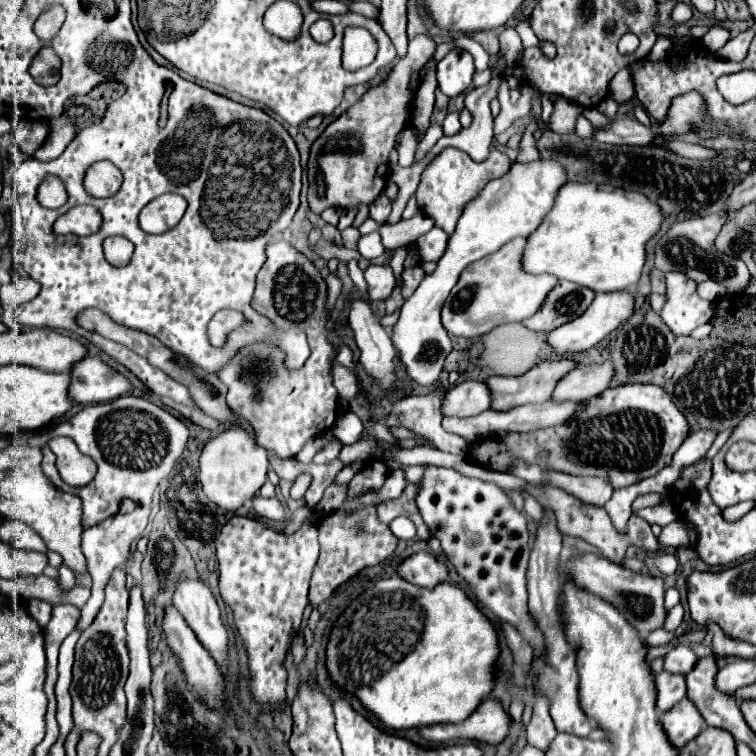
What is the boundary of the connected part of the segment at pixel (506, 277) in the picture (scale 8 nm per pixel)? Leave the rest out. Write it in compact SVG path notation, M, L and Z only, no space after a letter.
M516 237L500 247L496 253L474 261L464 269L458 285L450 291L442 309L442 323L450 335L478 337L492 331L498 325L524 321L532 317L548 293L556 287L558 279L552 275L530 275L524 271L522 257L526 249L526 237Z

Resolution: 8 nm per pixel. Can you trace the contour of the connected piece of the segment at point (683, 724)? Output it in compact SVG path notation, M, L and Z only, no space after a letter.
M688 699L674 705L668 713L664 713L660 717L660 721L662 721L672 745L676 745L678 749L682 749L690 739L694 739L706 727L704 717L696 709L696 705Z

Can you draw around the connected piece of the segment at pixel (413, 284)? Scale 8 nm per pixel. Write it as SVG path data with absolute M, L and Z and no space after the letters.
M412 267L412 269L404 269L404 285L402 285L402 295L404 299L408 299L408 295L412 295L416 291L416 287L420 285L424 277L424 271L422 267Z

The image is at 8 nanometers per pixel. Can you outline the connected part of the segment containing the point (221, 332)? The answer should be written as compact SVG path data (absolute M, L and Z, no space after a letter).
M228 309L228 311L218 311L218 313L212 317L210 325L208 325L208 335L210 335L212 345L216 345L216 347L224 345L226 335L228 335L234 327L238 327L242 321L244 321L244 317L242 317L242 313L238 313L238 311L230 311L230 309Z

